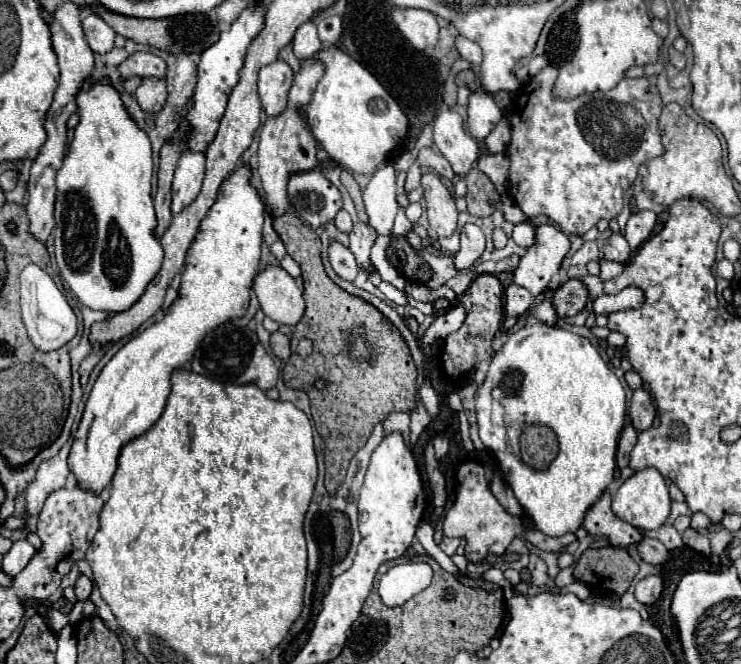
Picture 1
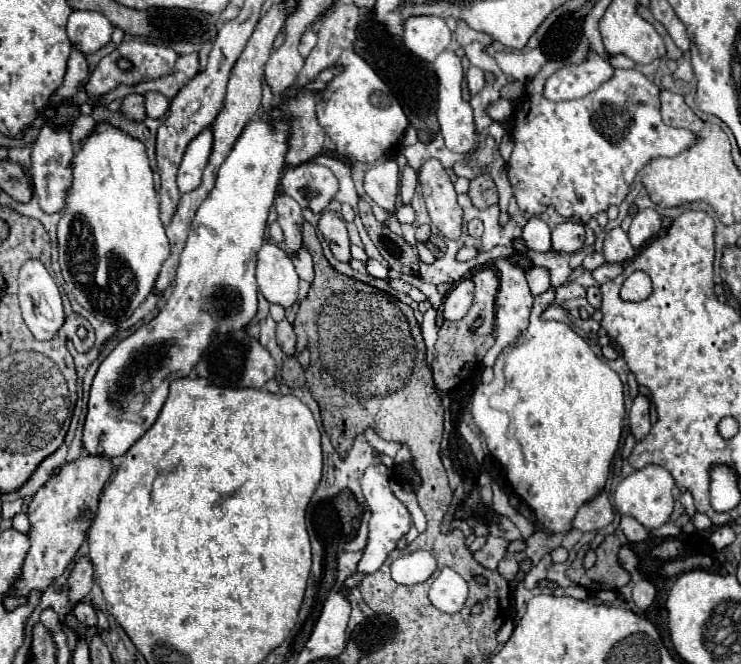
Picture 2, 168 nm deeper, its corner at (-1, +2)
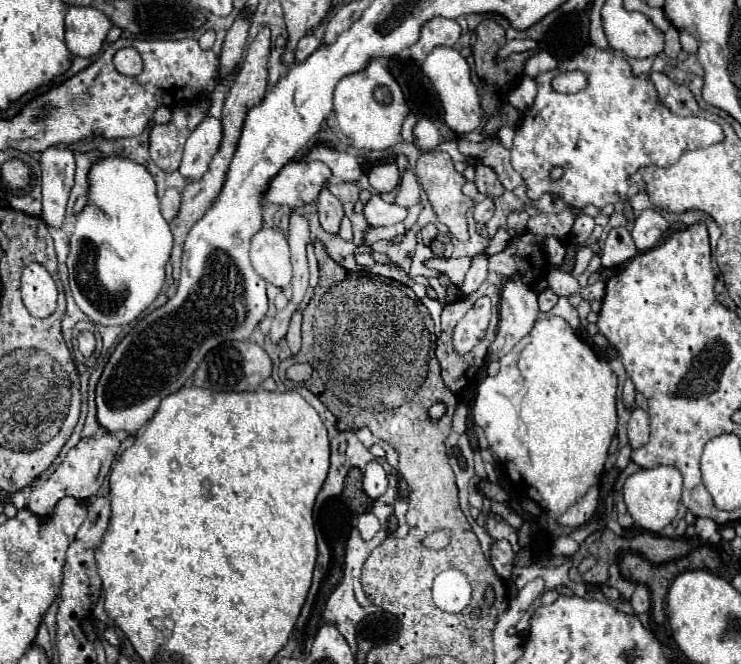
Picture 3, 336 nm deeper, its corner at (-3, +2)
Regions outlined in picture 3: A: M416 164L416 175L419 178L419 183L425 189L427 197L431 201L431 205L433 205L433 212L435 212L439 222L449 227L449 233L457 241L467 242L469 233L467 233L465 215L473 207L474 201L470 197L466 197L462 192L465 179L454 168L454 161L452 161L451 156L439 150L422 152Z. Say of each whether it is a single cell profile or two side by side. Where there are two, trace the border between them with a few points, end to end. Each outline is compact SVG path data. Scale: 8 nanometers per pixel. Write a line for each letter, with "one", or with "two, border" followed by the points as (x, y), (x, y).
A: one

